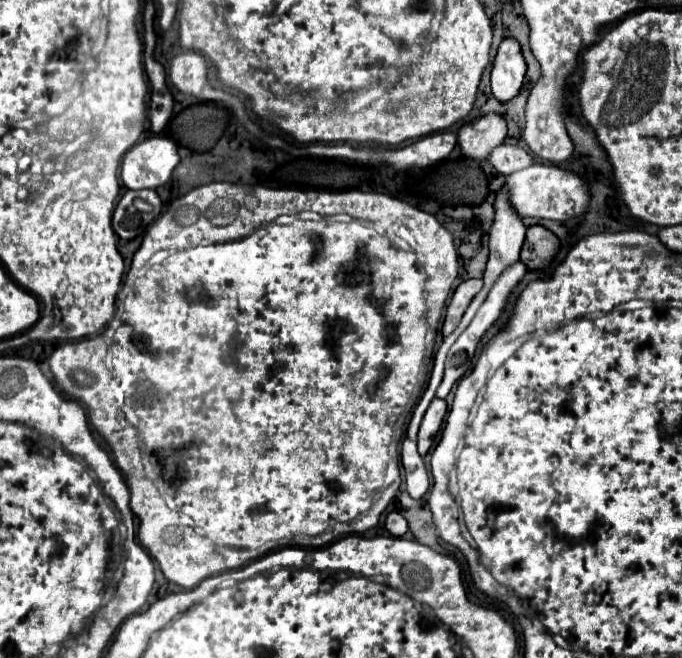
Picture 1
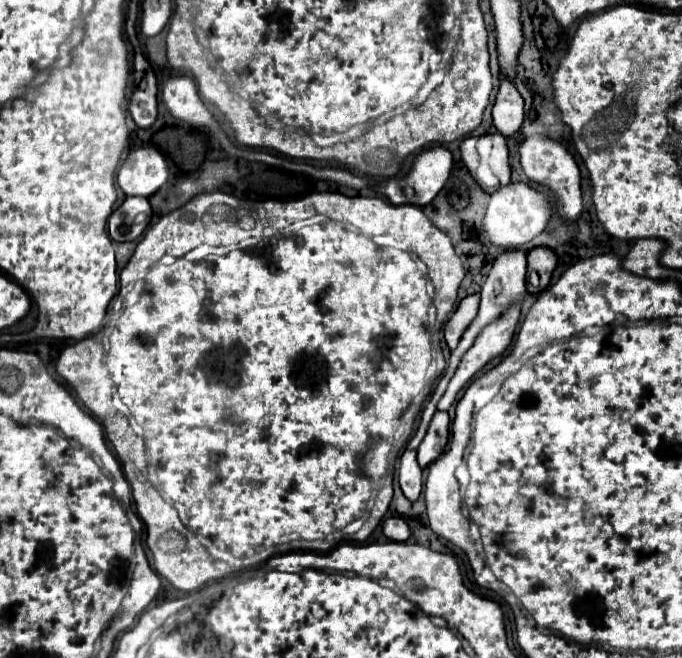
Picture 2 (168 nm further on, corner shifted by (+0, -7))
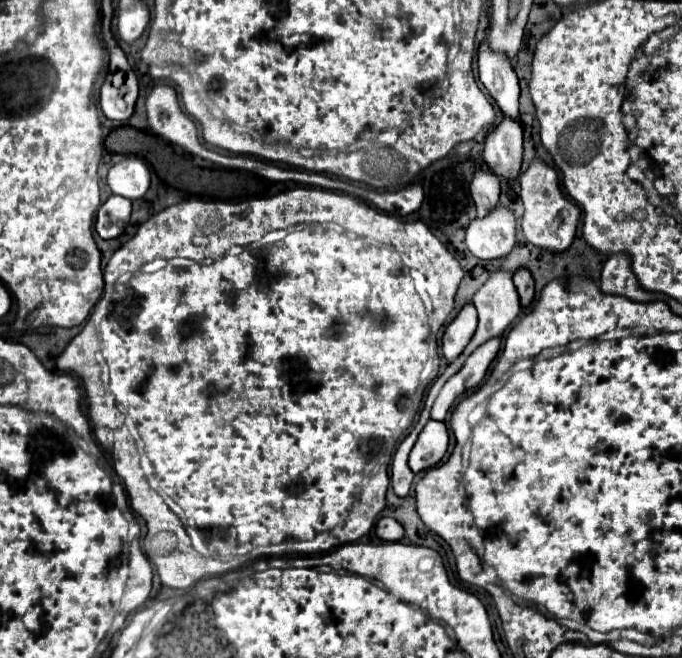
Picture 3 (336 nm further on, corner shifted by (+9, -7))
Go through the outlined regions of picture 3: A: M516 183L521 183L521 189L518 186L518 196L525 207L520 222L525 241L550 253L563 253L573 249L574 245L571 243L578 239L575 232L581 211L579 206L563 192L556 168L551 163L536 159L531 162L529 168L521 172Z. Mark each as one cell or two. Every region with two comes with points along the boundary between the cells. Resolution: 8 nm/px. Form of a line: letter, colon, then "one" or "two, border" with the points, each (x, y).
A: one

